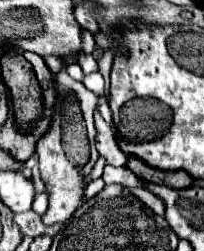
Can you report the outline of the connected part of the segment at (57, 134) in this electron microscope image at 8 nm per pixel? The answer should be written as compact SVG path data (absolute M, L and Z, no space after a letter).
M55 115L55 121L51 125L51 129L37 141L37 157L39 157L39 170L42 180L45 183L46 191L49 193L49 207L47 213L43 215L43 223L45 225L53 225L53 223L65 223L75 209L79 207L79 203L83 201L83 193L87 187L87 177L95 165L95 161L99 159L99 153L95 145L91 145L91 157L85 165L75 167L75 163L71 163L63 151L61 145L61 125L59 125L59 115Z

